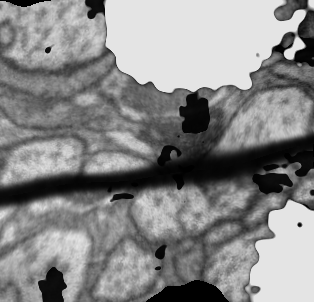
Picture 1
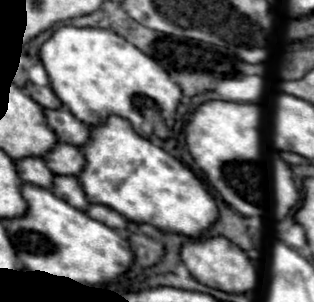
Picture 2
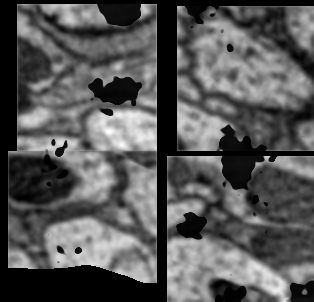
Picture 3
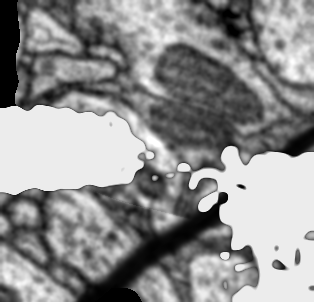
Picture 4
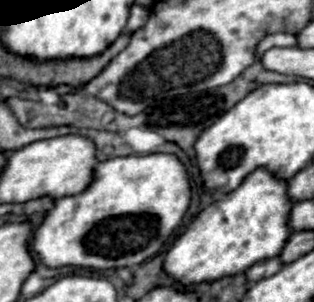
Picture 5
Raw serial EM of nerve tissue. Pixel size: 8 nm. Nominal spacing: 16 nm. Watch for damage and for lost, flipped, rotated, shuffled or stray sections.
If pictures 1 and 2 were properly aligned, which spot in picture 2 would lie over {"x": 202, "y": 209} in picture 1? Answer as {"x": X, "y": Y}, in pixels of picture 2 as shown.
{"x": 126, "y": 196}

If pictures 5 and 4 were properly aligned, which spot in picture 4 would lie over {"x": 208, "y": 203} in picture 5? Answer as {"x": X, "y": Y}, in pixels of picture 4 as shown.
{"x": 129, "y": 220}

